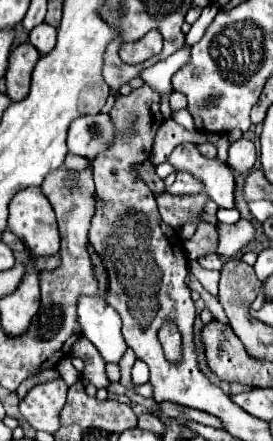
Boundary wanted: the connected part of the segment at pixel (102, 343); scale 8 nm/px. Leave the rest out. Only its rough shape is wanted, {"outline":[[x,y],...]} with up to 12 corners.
{"outline":[[78,297],[76,321],[106,362],[127,349],[104,297]]}

